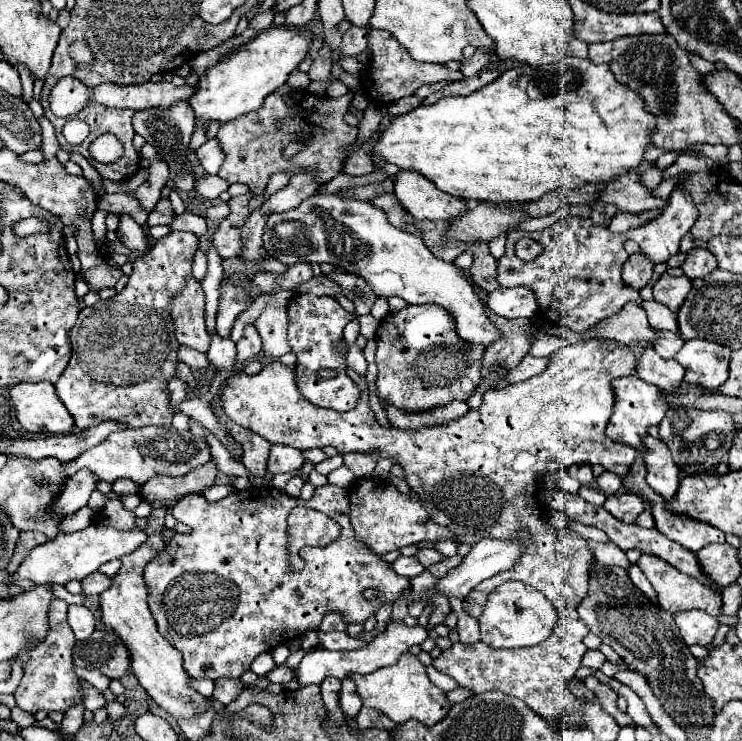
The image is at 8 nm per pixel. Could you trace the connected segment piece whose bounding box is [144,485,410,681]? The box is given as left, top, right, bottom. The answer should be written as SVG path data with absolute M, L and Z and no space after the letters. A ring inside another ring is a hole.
M324 485L324 487L318 487L314 491L314 497L310 501L302 501L302 499L294 499L294 497L288 497L284 491L276 489L276 487L252 487L252 489L246 489L246 491L240 491L240 493L232 493L220 501L206 501L202 495L198 493L192 493L192 495L186 495L182 497L174 509L172 509L172 515L176 517L176 521L184 523L184 525L190 525L190 531L188 533L178 533L170 543L168 547L164 547L156 557L154 561L150 561L144 569L144 581L148 585L148 605L150 605L150 611L156 619L156 625L160 629L160 633L178 649L182 651L184 655L184 667L186 671L194 677L194 679L238 679L244 671L250 669L250 663L254 661L256 655L264 653L264 651L272 651L274 647L278 645L286 645L290 643L290 639L296 639L300 635L304 635L306 631L310 629L316 629L318 623L324 619L326 613L332 613L332 611L338 611L342 617L344 617L344 623L350 625L350 623L366 623L380 607L382 603L394 603L396 599L402 597L402 593L406 589L410 589L410 579L408 577L402 577L402 575L396 575L394 569L390 569L390 563L386 563L382 557L374 557L374 553L370 553L370 549L366 549L358 537L354 537L354 531L352 531L352 525L350 525L350 519L348 519L348 513L350 513L350 503L348 503L348 491L344 487L336 487L336 485ZM296 505L306 505L310 509L316 509L316 511L322 511L326 513L330 519L338 521L342 525L342 533L340 533L340 539L332 541L330 545L326 547L304 547L300 551L300 556L305 561L304 569L294 573L290 571L288 567L288 551L286 546L288 543L287 538L287 517L292 507ZM366 589L374 589L376 591L376 599L366 599L362 593Z

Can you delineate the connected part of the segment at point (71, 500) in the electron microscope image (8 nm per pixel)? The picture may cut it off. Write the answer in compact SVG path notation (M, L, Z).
M80 469L74 477L68 479L64 491L60 493L58 501L54 501L54 513L72 515L88 503L90 493L96 489L98 477L94 477L88 469Z

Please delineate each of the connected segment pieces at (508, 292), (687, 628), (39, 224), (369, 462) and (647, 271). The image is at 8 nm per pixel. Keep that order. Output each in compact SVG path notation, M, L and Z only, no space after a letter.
M498 287L488 293L488 307L502 317L532 317L538 309L538 301L534 301L534 293L522 287Z
M692 609L686 613L676 613L674 621L676 621L686 645L708 647L718 629L718 619L708 613L698 611L698 609Z
M32 217L32 219L22 219L14 225L14 233L18 237L30 237L34 233L48 233L50 231L50 223L44 221L44 219L38 219L38 217Z
M350 453L350 457L344 457L344 465L358 477L370 477L374 467L378 463L378 453L366 453L366 457L362 457L362 453Z
M636 253L622 267L622 279L632 289L642 289L652 279L652 267L654 267L654 263L650 263L648 257L644 257L642 253Z

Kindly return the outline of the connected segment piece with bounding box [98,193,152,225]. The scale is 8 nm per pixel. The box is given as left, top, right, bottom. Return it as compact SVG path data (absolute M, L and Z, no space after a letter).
M106 193L104 197L98 199L98 207L108 209L110 213L118 213L118 215L130 215L140 225L146 225L148 215L152 213L144 209L140 201L130 193Z

